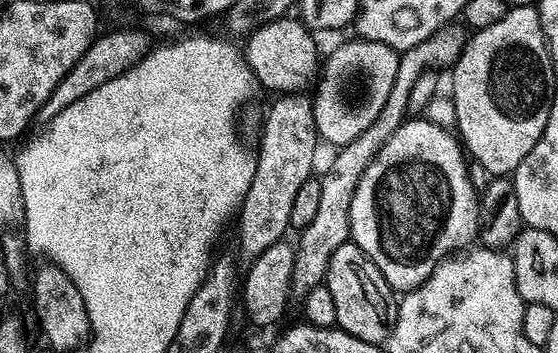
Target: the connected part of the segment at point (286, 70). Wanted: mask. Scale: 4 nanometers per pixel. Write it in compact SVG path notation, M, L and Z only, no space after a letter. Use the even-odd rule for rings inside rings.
M291 17L264 22L246 35L245 57L254 81L274 92L299 92L307 85L310 87L316 81L321 66L321 54L319 58L319 50L315 47L316 35L298 17Z

